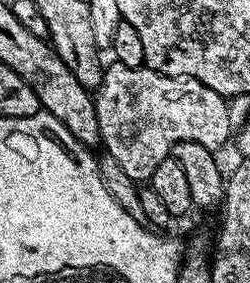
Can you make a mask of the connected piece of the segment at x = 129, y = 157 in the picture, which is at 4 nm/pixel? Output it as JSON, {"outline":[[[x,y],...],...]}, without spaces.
{"outline":[[[112,61],[104,69],[103,80],[94,95],[102,149],[117,160],[122,171],[138,184],[150,180],[157,164],[171,157],[171,150],[179,142],[205,144],[205,148],[218,151],[219,146],[226,144],[227,137],[232,137],[233,127],[229,122],[228,99],[222,98],[215,90],[218,89],[214,85],[196,78],[170,78],[155,70],[135,69]]]}

